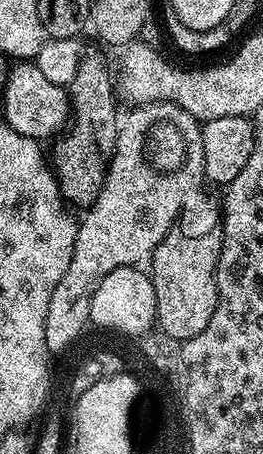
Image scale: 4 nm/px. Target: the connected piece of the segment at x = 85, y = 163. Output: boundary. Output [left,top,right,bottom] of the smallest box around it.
[49,51,121,209]

